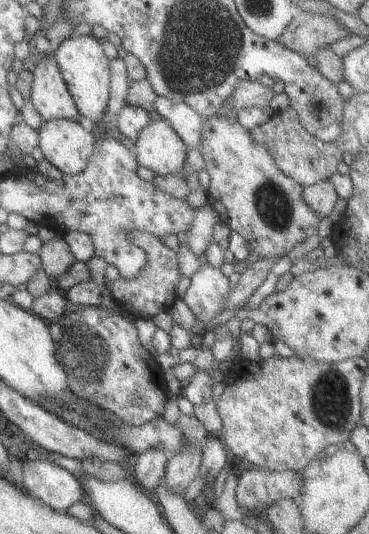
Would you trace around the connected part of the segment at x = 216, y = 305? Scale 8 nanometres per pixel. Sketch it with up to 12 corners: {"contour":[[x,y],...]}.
{"contour":[[200,266],[181,300],[206,324],[231,288],[219,268]]}

